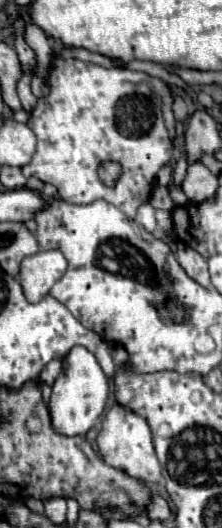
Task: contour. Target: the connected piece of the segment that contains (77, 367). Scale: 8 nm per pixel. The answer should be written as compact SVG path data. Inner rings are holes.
M81 345L73 347L63 357L63 365L65 367L63 367L61 375L55 379L51 401L49 401L53 427L57 429L57 433L83 435L97 423L97 419L105 411L107 395L109 395L109 381L107 381L105 373L101 371L95 355Z

